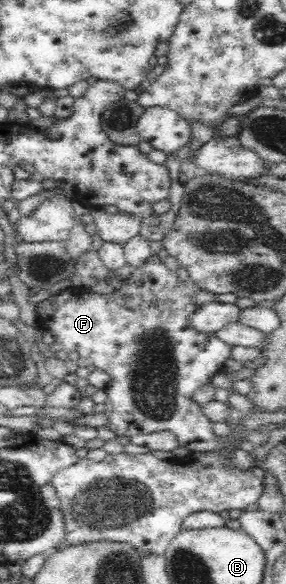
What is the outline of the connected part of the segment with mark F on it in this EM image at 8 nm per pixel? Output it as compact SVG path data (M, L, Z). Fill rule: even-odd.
M151 253L151 256L144 260L144 263L141 266L138 266L133 272L120 280L119 288L113 289L111 293L100 294L94 291L90 292L77 292L77 294L68 294L65 295L63 291L57 293L56 295L51 295L47 299L40 301L36 304L38 310L38 321L36 327L39 329L49 328L54 332L55 340L63 344L65 350L73 352L76 350L79 353L79 358L85 359L89 362L90 368L99 369L110 377L107 387L104 389L107 393L107 400L105 400L105 405L107 405L106 410L103 414L107 417L106 427L115 435L122 437L133 437L139 434L151 434L153 432L159 432L159 430L167 430L173 432L178 439L180 446L185 446L193 451L213 451L213 450L233 450L233 448L240 448L240 445L232 447L231 444L219 444L215 440L215 434L213 432L212 426L213 422L209 420L209 417L205 415L203 411L202 404L197 403L197 400L194 400L194 395L199 388L206 386L212 382L213 376L218 374L220 371L224 370L224 364L226 360L232 358L231 349L232 346L225 343L221 340L221 337L215 335L211 332L201 332L191 323L189 323L189 318L193 316L193 312L197 310L198 305L195 303L195 294L201 291L199 284L195 283L195 280L189 277L189 280L179 279L177 272L175 270L169 269L169 266L165 264L165 261L161 259L158 253ZM125 296L130 296L130 301L125 300Z

